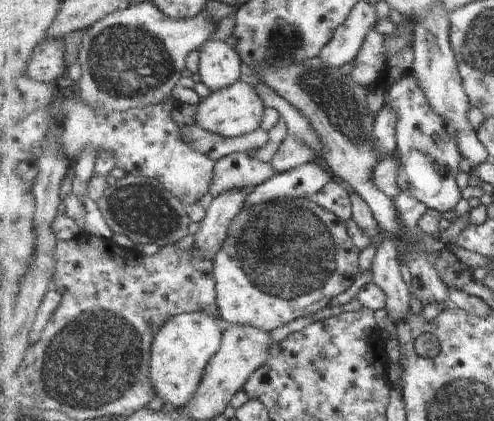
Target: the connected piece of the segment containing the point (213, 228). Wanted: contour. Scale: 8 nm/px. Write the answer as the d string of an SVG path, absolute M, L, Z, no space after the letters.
M245 186L239 190L221 194L214 198L207 208L207 216L201 222L199 231L194 236L197 250L201 250L203 258L213 260L221 246L227 240L231 222L247 204L247 196L251 196L253 186Z

